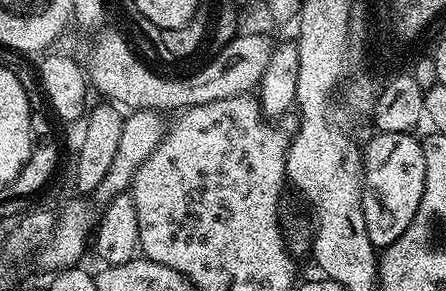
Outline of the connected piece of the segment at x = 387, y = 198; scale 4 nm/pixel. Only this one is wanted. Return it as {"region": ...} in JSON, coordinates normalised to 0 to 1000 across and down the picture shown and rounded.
{"region":[[[843,454],[825,509],[814,512],[816,543],[816,746],[821,804],[848,859],[870,852],[919,777],[946,694],[946,653],[955,625],[955,543],[951,498],[930,481],[924,454]]]}

